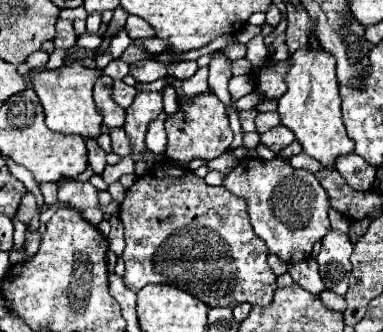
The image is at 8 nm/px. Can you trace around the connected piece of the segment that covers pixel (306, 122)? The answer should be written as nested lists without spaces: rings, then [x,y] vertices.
[[[298,49],[292,55],[292,67],[288,69],[284,81],[288,85],[288,91],[278,99],[282,125],[286,125],[296,135],[304,153],[318,159],[326,167],[334,167],[338,157],[354,151],[342,123],[334,57],[324,49]]]

